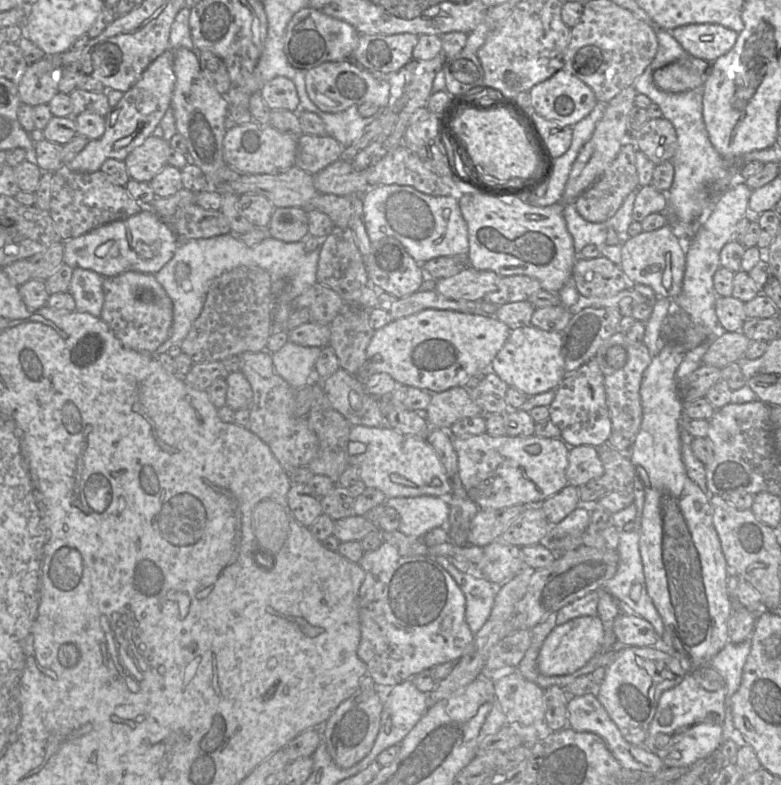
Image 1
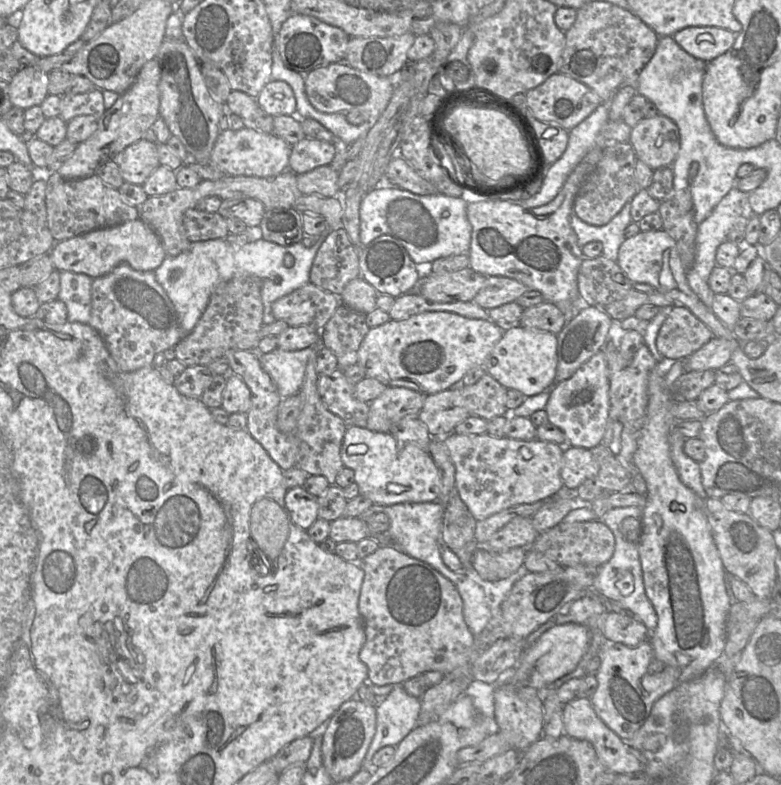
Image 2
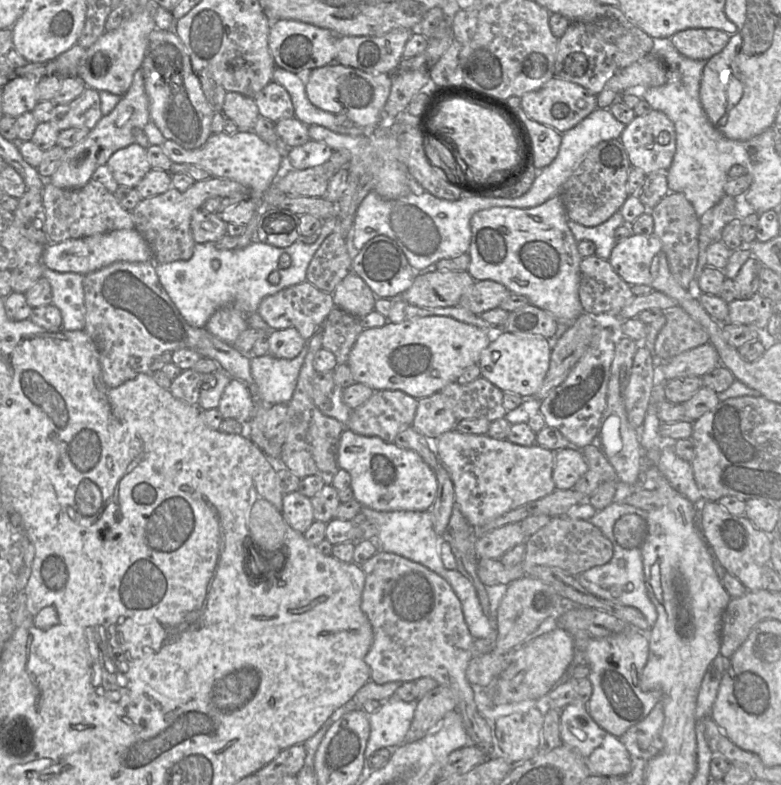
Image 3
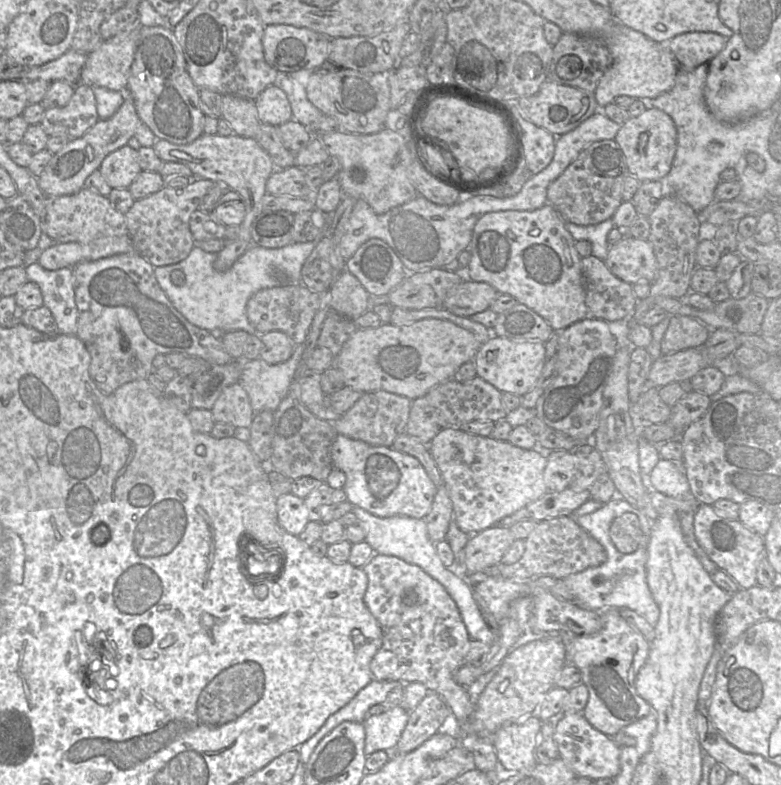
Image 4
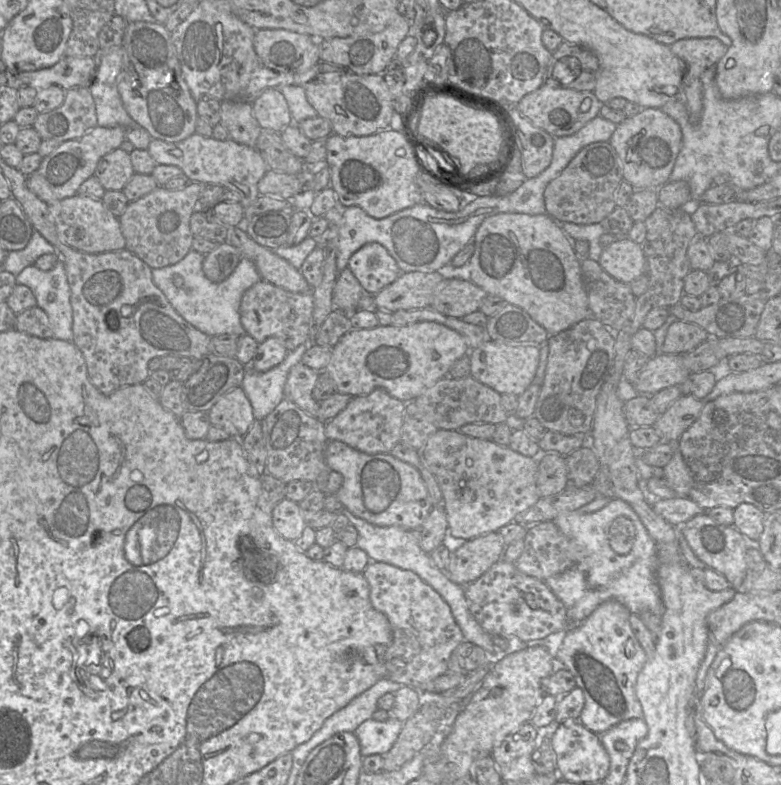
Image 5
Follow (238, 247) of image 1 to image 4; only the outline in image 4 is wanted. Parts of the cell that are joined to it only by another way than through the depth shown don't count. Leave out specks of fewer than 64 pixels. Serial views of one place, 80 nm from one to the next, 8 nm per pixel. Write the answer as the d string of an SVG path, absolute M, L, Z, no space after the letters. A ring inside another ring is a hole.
M322 231L314 241L293 242L281 248L252 245L225 272L218 272L213 267L217 253L209 253L194 246L186 259L175 264L154 267L154 274L172 305L191 324L218 335L237 330L253 335L257 332L246 313L249 298L262 289L301 283L302 267L321 238ZM175 270L185 274L185 283L182 286L176 286L171 281L171 274Z

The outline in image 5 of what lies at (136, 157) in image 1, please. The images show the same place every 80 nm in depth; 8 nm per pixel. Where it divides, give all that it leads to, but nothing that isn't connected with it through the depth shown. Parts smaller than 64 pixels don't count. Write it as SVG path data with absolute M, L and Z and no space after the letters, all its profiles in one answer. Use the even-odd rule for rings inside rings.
M120 147L104 155L94 172L105 190L119 191L134 174L130 154Z

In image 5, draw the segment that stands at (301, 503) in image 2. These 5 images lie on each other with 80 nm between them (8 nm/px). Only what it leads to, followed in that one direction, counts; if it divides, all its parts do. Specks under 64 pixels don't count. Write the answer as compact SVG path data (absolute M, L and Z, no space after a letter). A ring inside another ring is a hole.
M287 498L281 500L272 511L273 526L283 538L296 541L307 523L301 513L300 506Z

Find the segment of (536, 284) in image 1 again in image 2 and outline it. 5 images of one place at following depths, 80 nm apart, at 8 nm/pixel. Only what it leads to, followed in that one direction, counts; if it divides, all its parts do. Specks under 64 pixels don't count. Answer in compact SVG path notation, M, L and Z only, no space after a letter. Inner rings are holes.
M488 276L472 302L485 310L516 301L529 289L521 282L500 276Z

